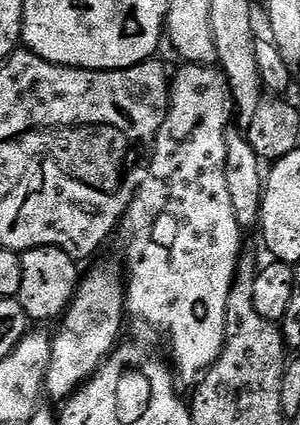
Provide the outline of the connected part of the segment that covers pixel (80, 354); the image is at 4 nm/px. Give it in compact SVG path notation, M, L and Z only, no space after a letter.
M100 264L83 275L75 298L61 319L62 328L51 339L44 383L47 399L51 398L57 404L65 403L66 399L77 394L79 388L89 382L93 374L102 369L119 343L122 320L126 318L125 306L125 279L119 267L105 268Z

